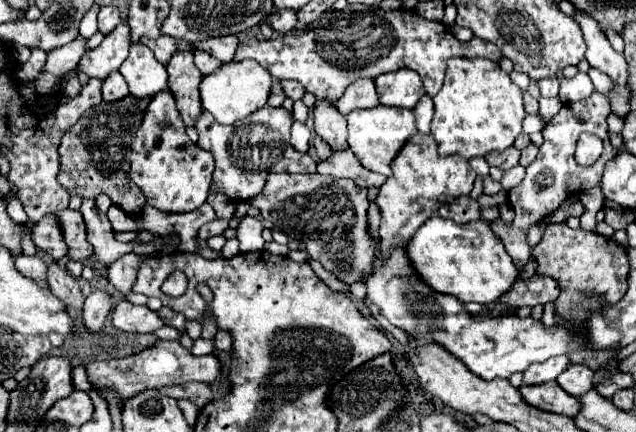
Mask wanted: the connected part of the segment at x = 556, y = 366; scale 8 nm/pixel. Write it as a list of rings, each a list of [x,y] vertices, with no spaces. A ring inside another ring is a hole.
[[[559,355],[559,357],[547,359],[543,363],[535,363],[523,373],[523,383],[525,385],[541,385],[541,383],[555,381],[559,377],[559,373],[563,373],[569,365],[571,365],[571,361],[567,355]]]

